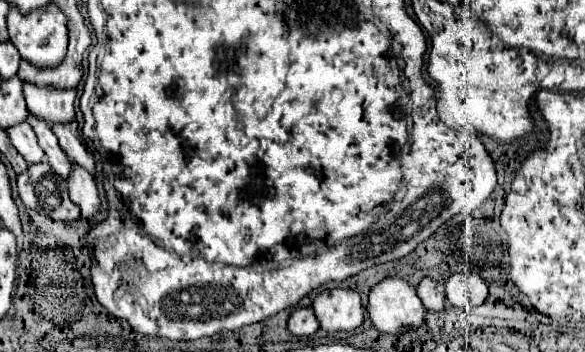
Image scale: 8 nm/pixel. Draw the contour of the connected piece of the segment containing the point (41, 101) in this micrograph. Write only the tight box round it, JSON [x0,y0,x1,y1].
[22,81,76,125]

